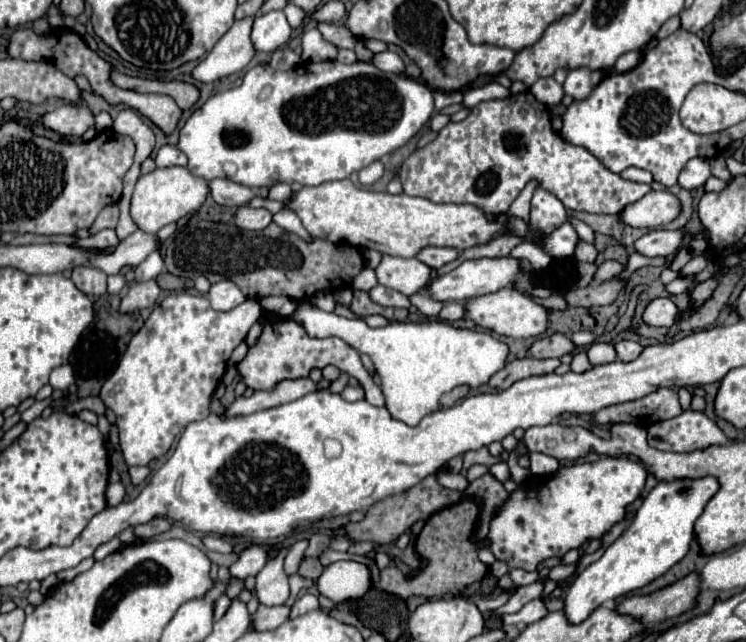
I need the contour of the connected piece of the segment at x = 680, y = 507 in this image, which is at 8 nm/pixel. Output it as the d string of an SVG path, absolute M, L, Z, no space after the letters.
M711 475L707 477L699 477L699 479L673 479L673 481L659 481L655 485L655 489L643 499L643 505L637 509L635 517L631 519L629 529L603 553L603 557L595 563L591 563L589 567L585 567L575 583L571 585L567 597L565 597L565 615L571 623L581 623L585 621L599 605L603 605L605 601L615 601L635 589L645 587L647 583L651 583L653 579L661 577L665 571L669 571L677 561L681 561L685 557L685 553L689 551L689 545L695 537L693 525L697 521L697 517L703 513L705 505L709 503L709 499L719 491L719 481Z

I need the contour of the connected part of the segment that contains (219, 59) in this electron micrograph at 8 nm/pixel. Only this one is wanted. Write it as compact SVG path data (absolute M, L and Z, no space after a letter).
M245 17L235 21L233 27L217 41L217 45L207 53L205 59L193 69L193 79L201 83L211 83L231 73L237 73L249 65L255 55L253 43L249 39L251 25L255 17Z

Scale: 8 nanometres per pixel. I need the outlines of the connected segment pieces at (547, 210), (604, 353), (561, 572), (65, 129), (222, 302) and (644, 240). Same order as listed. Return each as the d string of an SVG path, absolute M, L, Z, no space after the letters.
M537 187L531 199L531 225L537 233L549 233L567 221L563 203L549 191Z
M593 343L589 349L587 349L587 355L589 355L589 361L593 365L601 365L601 363L613 363L617 361L617 351L611 343Z
M573 563L573 565L557 565L557 567L553 567L549 571L549 579L553 579L555 583L559 583L559 581L571 577L577 571L577 567L579 567L579 563Z
M63 105L43 117L43 125L61 133L61 135L75 135L81 137L87 129L95 127L95 115L85 105Z
M219 281L211 285L207 297L215 311L229 311L247 299L233 281Z
M655 229L647 235L643 235L637 243L635 243L635 251L647 257L669 257L673 253L677 253L683 245L683 237L685 231L677 229L677 231L667 231L667 229Z

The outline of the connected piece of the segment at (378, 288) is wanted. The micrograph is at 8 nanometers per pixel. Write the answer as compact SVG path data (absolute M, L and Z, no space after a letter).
M375 285L375 287L369 291L369 297L371 297L375 303L383 305L383 307L405 307L405 309L409 309L409 305L411 305L405 295L401 295L399 291L393 291L393 289L389 289L389 287L383 287L383 285Z

